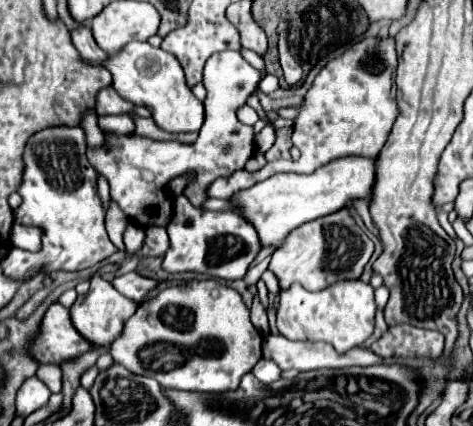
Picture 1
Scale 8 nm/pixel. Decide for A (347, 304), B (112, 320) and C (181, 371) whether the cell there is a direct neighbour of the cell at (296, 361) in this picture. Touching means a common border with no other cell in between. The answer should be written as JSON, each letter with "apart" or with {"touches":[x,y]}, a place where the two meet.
{"A":{"touches":[319,341]},"B":"apart","C":{"touches":[261,346]}}

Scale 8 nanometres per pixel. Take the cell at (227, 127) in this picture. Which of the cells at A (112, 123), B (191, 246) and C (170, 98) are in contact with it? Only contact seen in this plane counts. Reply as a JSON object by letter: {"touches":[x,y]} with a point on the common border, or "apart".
{"A":{"touches":[119,134]},"B":{"touches":[190,202]},"C":{"touches":[203,117]}}

